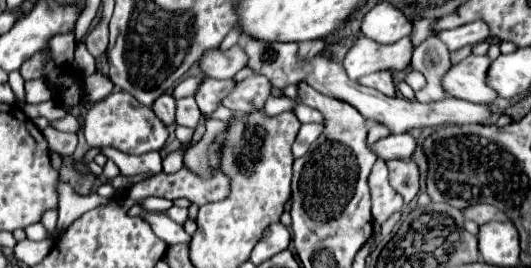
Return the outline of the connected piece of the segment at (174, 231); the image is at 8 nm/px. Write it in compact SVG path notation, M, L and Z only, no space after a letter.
M134 205L129 209L128 215L140 216L152 227L152 231L168 245L174 245L174 243L188 243L190 241L190 235L182 229L182 225L174 223L166 213L162 211L146 211L139 205Z

